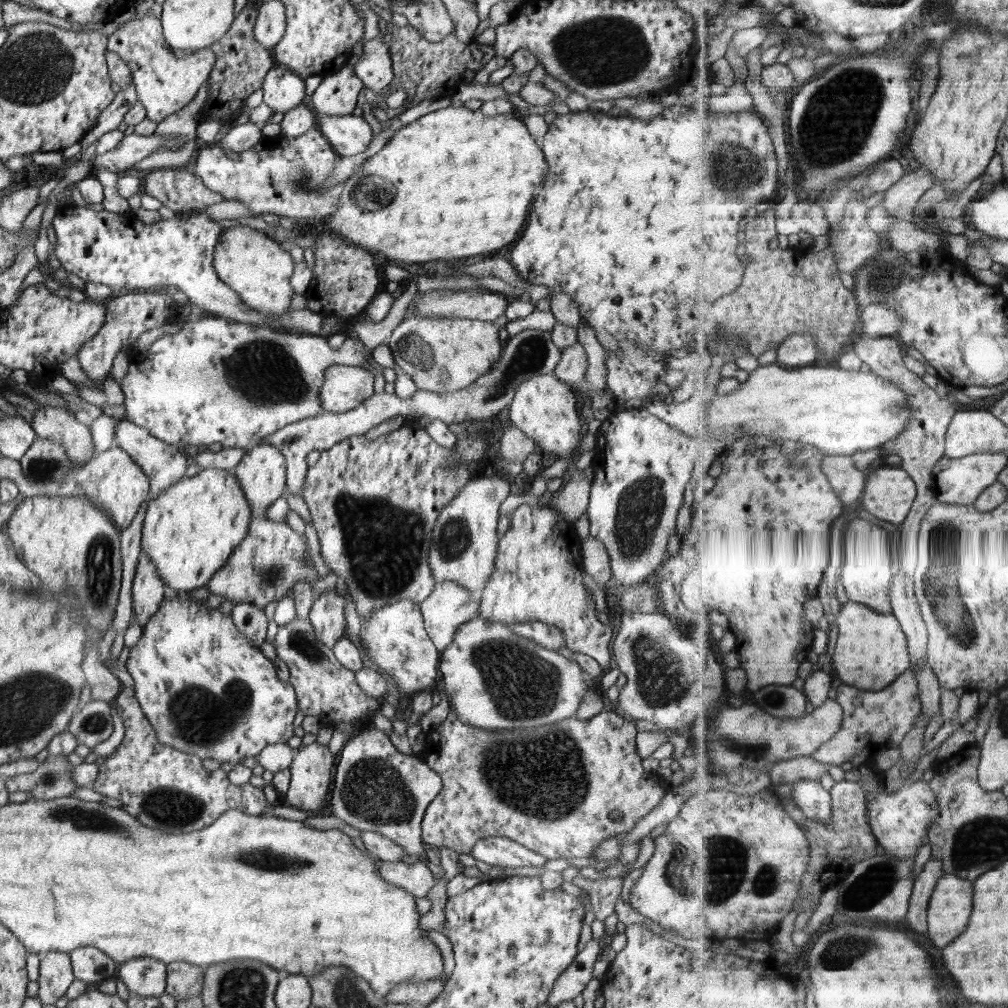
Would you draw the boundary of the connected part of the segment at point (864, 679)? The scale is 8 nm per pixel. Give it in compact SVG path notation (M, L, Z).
M848 602L838 616L838 624L842 628L842 638L834 658L846 683L863 689L881 691L900 679L906 671L914 668L909 634L894 613L881 613L862 602Z

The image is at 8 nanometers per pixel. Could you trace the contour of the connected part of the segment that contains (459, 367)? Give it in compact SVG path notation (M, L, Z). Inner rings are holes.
M412 317L392 332L387 344L395 364L414 381L417 390L442 394L462 390L489 372L504 348L498 333L492 321Z

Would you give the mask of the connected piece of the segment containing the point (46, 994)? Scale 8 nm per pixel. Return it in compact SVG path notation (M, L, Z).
M46 952L41 955L39 966L39 991L37 997L43 1005L55 1004L66 994L75 979L71 956L65 952Z

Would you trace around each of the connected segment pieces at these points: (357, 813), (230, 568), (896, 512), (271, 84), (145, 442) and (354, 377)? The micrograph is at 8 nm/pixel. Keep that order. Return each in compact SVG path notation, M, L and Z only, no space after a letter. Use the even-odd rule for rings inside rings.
M374 727L371 730L357 731L353 734L339 752L335 764L334 786L329 794L326 813L341 818L345 824L356 830L378 833L380 836L394 842L398 848L407 854L426 856L424 844L421 840L421 822L428 806L434 801L441 790L442 780L423 759L418 756L406 755L394 745L382 730Z
M255 513L251 517L246 538L234 549L226 565L212 575L206 587L211 593L221 595L222 600L232 600L234 604L251 602L254 606L264 610L269 602L274 602L274 600L278 602L284 595L292 594L292 588L298 581L312 585L318 580L318 573L314 566L309 564L305 550L305 537L300 532L297 533L286 522L274 522L266 518L263 513Z
M887 466L870 474L865 508L877 518L902 525L919 497L918 481L903 466Z
M276 64L265 75L262 92L263 103L273 112L288 112L298 105L304 104L305 79L292 69Z
M123 419L116 422L114 436L118 446L125 450L130 455L130 458L133 458L133 461L145 472L149 480L149 494L152 495L152 498L154 498L156 492L165 491L169 486L184 477L189 459L183 451L150 435L146 428L134 426L128 420Z
M330 366L323 379L319 392L323 412L348 412L375 393L374 375L362 367Z

